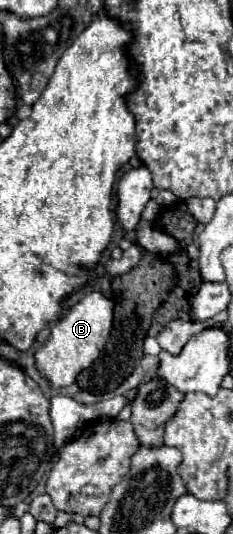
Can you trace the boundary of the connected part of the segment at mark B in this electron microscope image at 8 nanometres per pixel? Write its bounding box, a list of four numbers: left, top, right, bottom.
[36,291,116,387]

